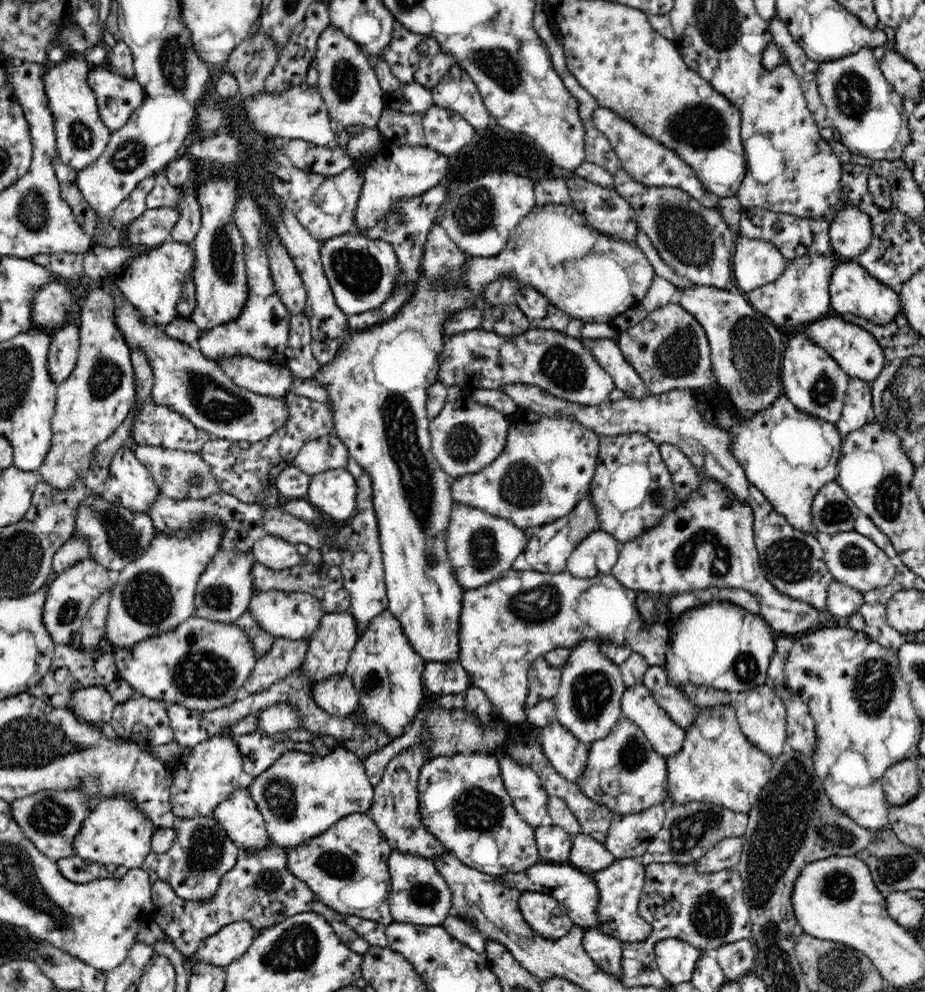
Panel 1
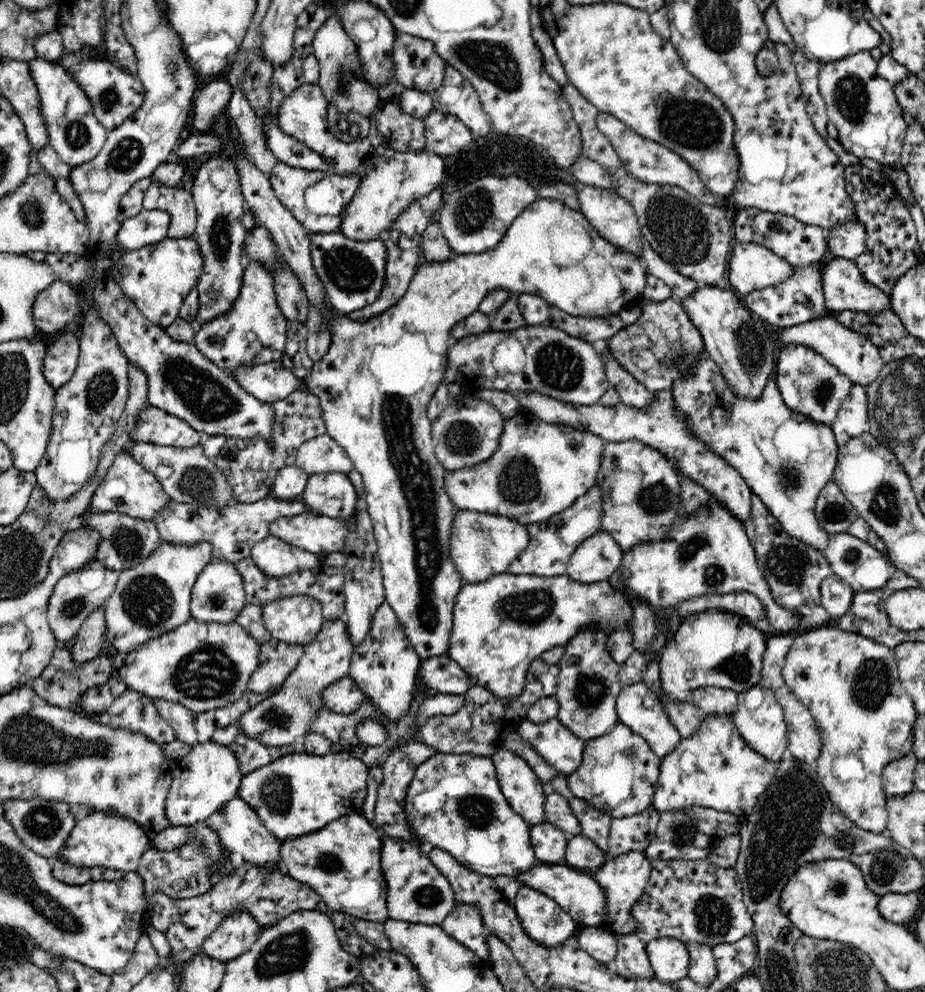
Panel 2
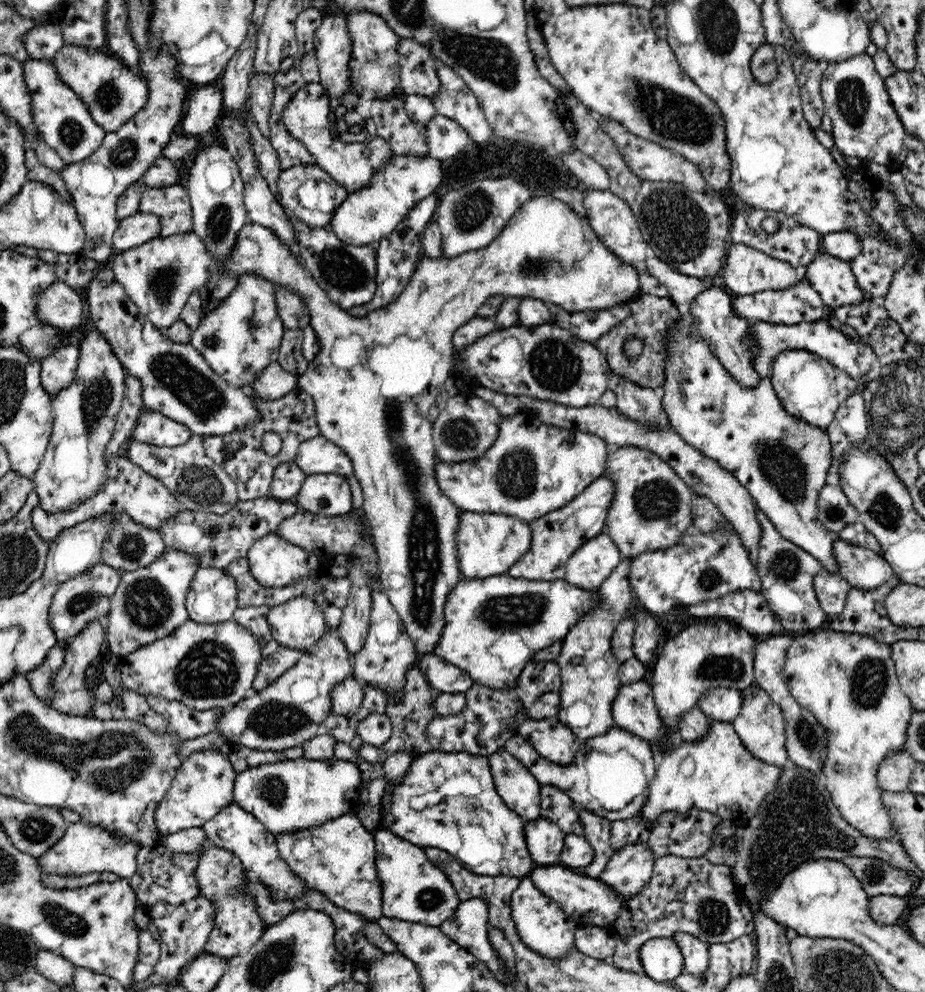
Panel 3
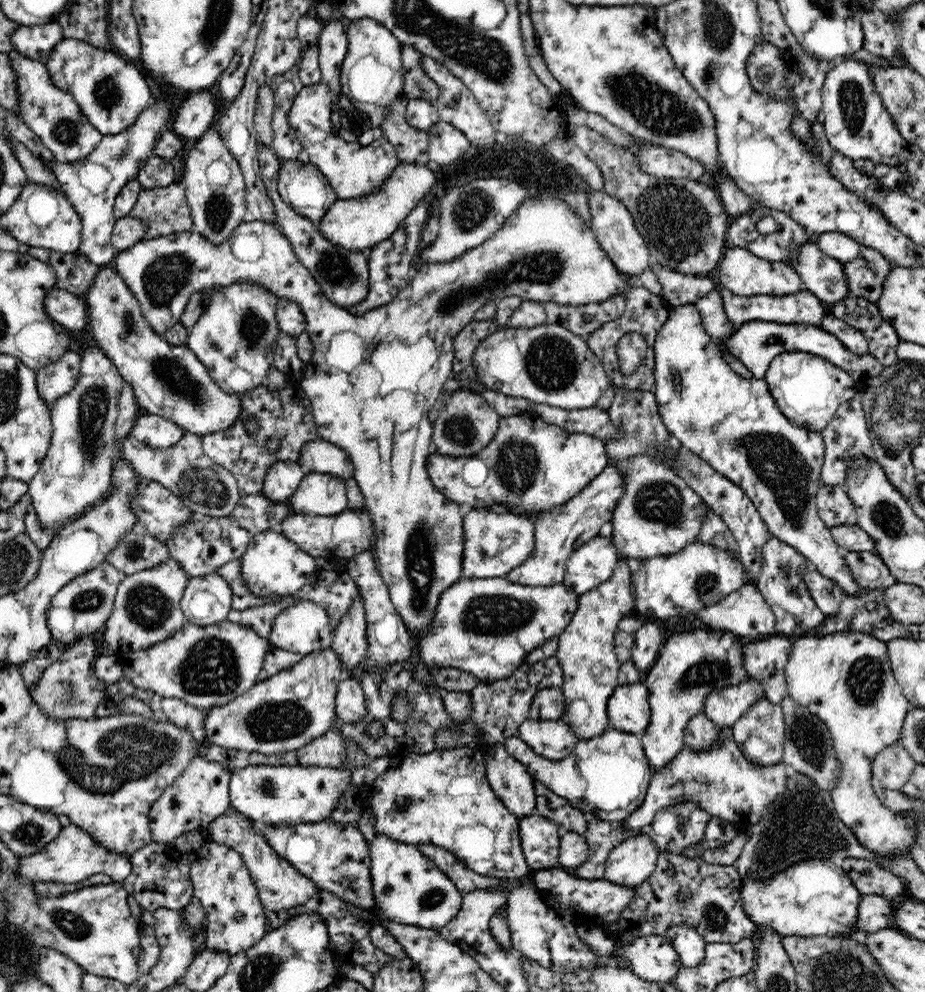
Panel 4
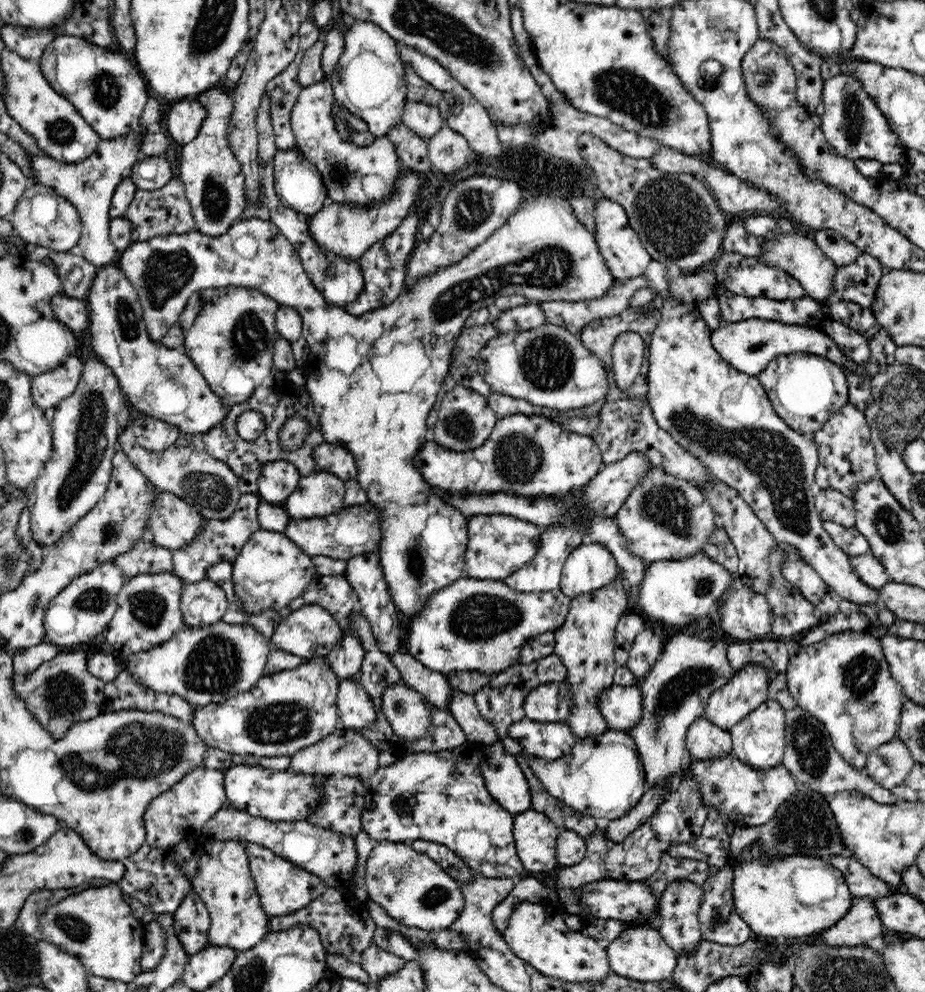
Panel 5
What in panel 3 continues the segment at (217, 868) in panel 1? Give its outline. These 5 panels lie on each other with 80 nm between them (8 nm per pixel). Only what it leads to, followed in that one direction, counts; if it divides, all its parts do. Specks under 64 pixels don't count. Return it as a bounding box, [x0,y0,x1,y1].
[128,843,199,910]

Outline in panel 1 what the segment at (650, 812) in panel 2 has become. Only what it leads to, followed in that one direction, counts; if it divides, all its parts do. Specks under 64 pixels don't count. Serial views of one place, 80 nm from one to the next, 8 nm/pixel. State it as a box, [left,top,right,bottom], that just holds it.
[603,803,671,859]

